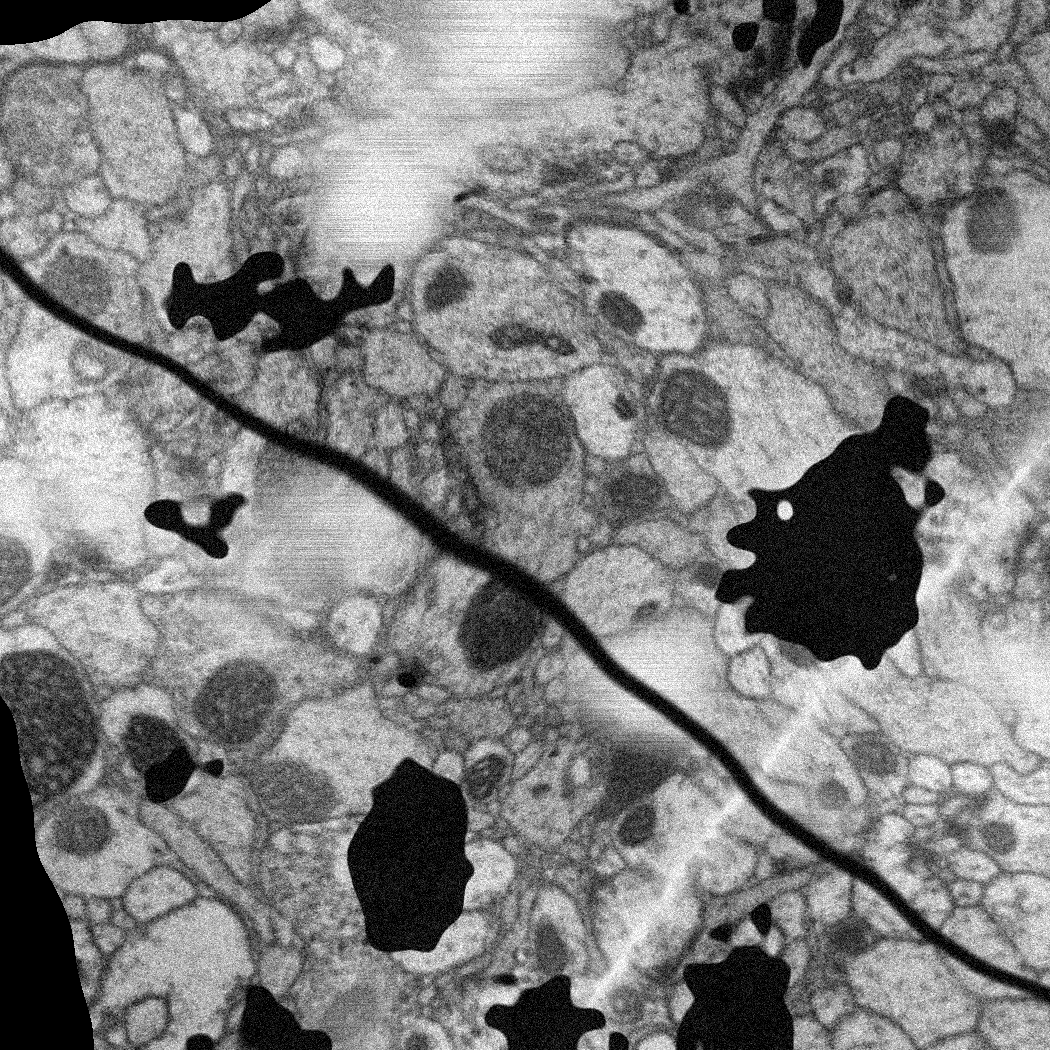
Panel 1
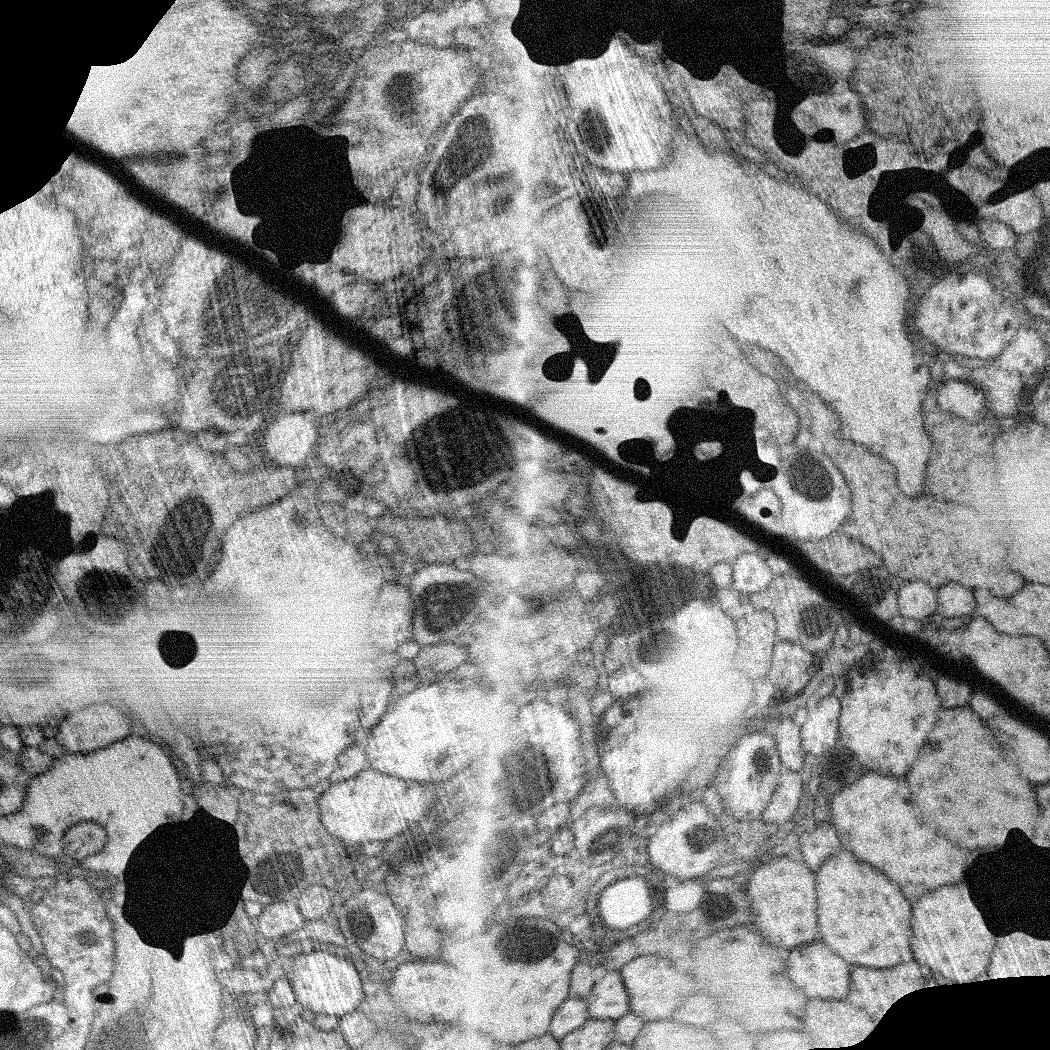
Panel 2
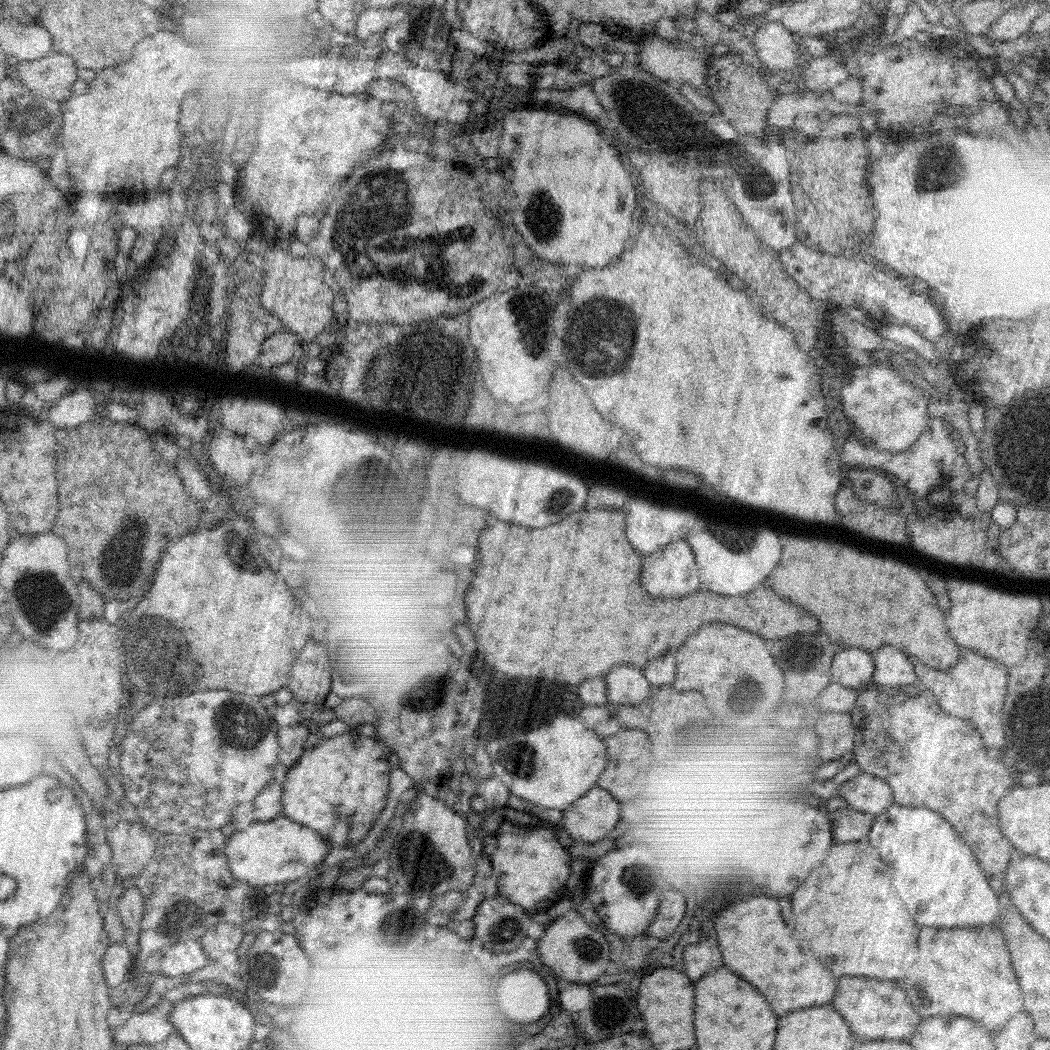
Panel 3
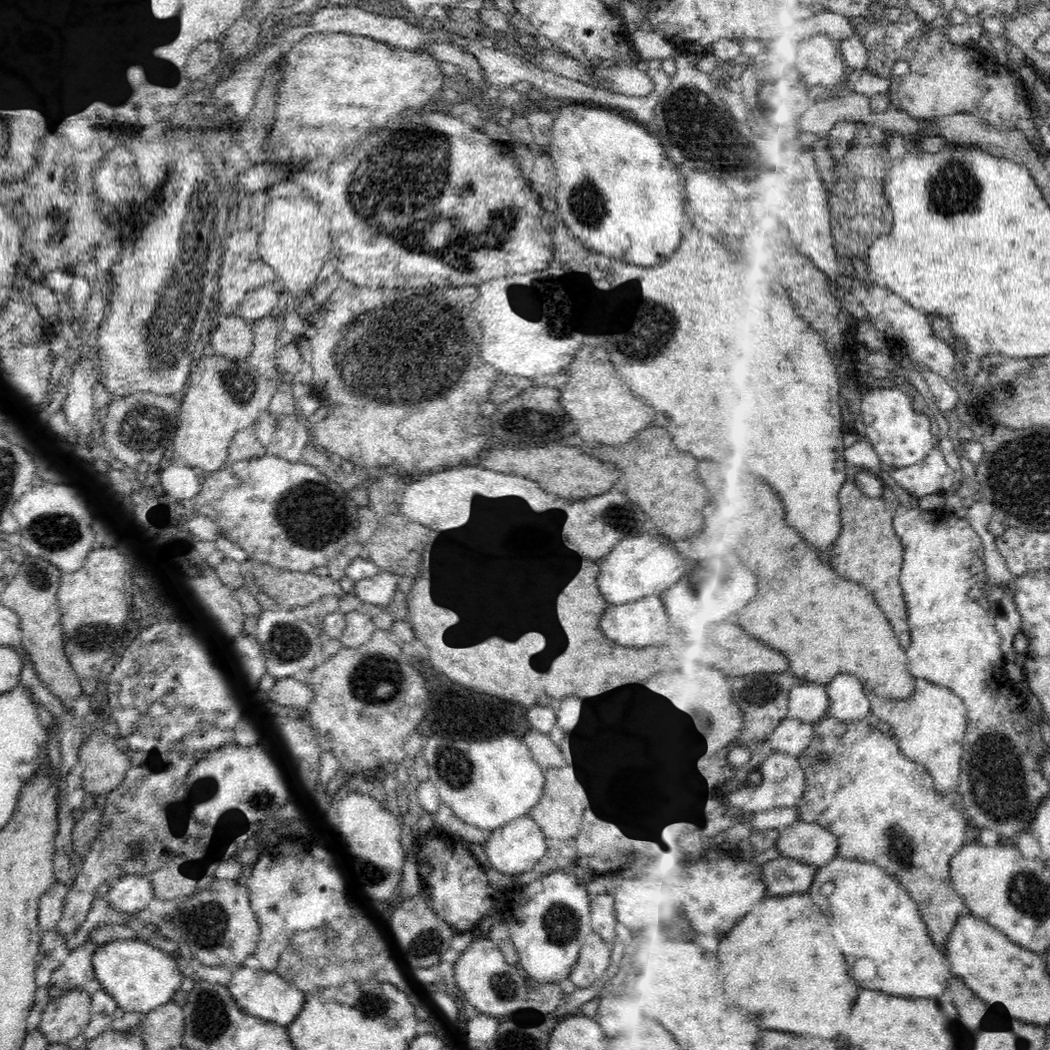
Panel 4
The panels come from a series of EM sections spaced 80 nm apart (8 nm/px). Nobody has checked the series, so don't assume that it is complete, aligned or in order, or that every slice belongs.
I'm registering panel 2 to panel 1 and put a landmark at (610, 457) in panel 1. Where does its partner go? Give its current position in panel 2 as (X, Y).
(587, 292)

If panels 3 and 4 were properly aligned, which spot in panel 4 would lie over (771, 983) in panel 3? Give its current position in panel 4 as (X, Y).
(687, 1031)

